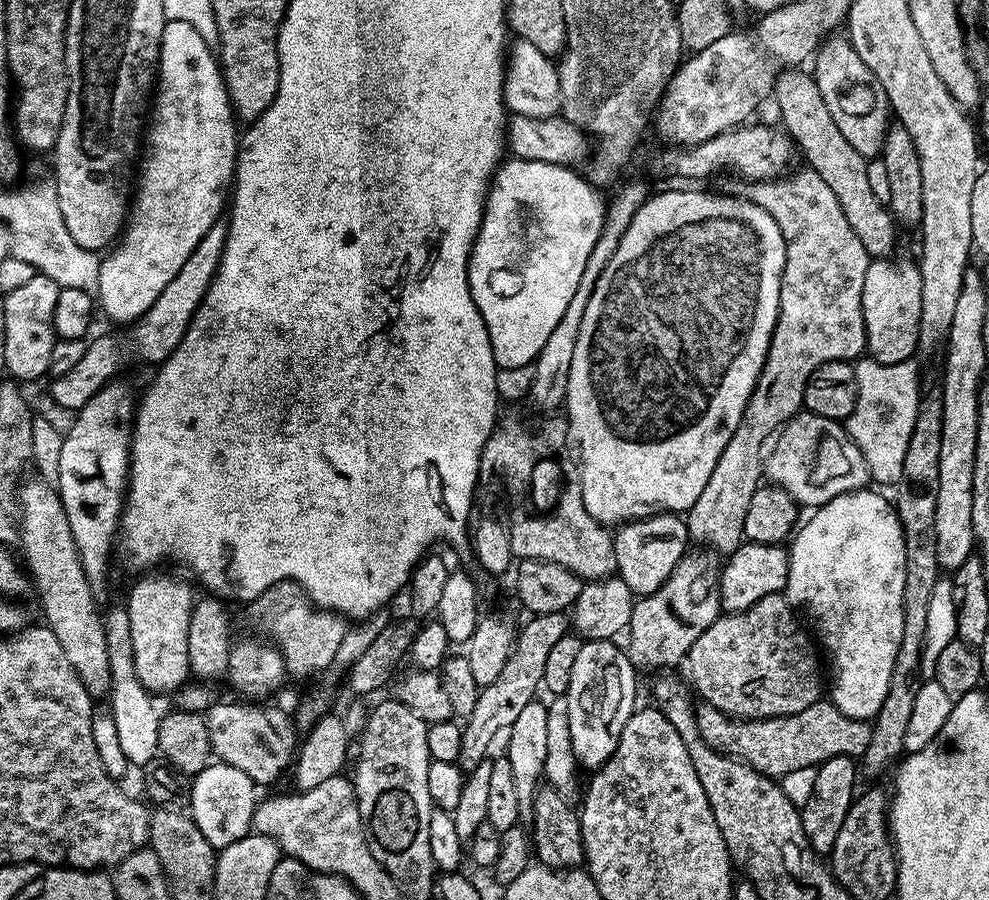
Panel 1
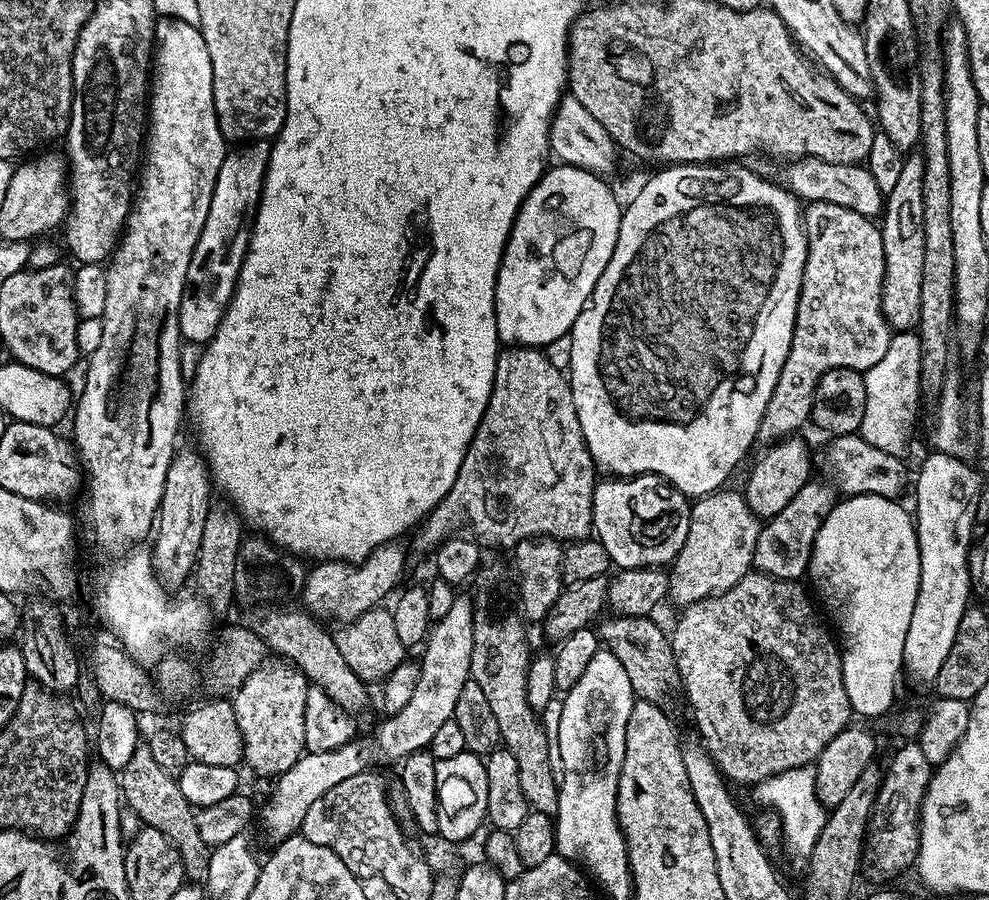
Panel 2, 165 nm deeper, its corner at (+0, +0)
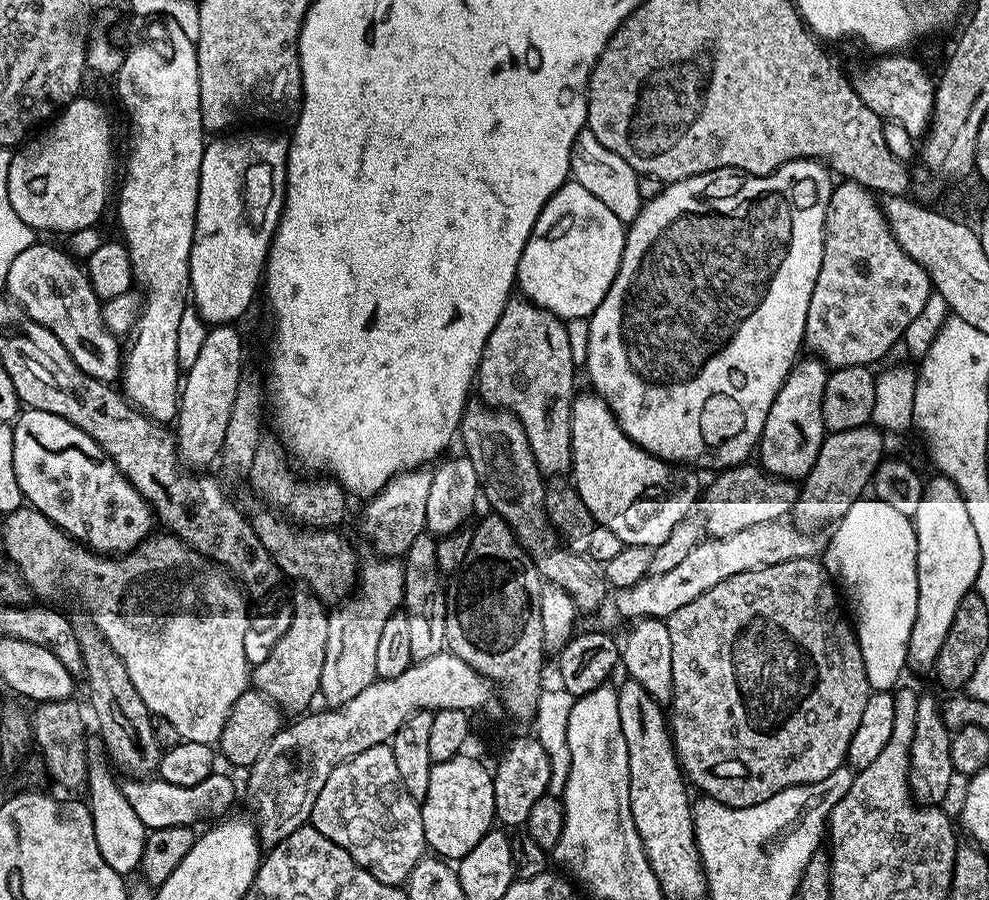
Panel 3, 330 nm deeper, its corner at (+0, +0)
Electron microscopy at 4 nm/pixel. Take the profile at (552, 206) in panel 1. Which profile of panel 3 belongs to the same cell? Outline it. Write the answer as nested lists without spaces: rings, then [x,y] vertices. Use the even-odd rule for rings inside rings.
[[[575,182],[562,185],[548,199],[546,206],[542,206],[542,214],[538,214],[532,236],[522,250],[522,258],[518,258],[515,287],[519,295],[531,304],[554,313],[565,322],[591,317],[602,298],[606,298],[606,290],[610,290],[618,274],[618,266],[624,253],[625,235],[625,224],[603,202],[598,202],[598,198],[594,198],[594,194],[586,190],[586,186]]]

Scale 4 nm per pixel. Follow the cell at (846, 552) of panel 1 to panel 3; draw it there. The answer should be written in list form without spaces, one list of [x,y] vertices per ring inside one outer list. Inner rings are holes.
[[[861,498],[837,520],[822,553],[825,572],[834,573],[843,595],[856,607],[854,627],[862,650],[862,662],[866,662],[866,678],[869,689],[886,692],[901,683],[900,675],[906,672],[907,646],[918,614],[918,574],[916,573],[916,528],[906,514],[894,510],[890,502],[875,498]]]

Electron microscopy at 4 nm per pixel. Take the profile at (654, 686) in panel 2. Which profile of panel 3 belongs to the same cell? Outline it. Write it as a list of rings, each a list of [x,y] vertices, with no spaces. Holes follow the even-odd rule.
[[[472,398],[460,419],[458,440],[464,443],[463,455],[474,462],[483,499],[488,499],[492,507],[489,509],[512,527],[522,550],[528,552],[541,577],[569,592],[581,613],[594,611],[604,600],[604,573],[587,555],[573,552],[549,520],[544,509],[546,477],[534,458],[522,422],[506,408],[492,408],[483,400]]]

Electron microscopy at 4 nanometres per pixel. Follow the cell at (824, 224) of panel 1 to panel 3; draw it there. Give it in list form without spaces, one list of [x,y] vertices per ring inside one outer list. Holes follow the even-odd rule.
[[[841,179],[839,183],[833,187],[832,197],[826,206],[822,266],[818,270],[818,282],[810,294],[810,310],[806,310],[804,344],[806,345],[807,351],[809,348],[809,350],[812,351],[809,353],[811,353],[813,357],[823,360],[825,365],[831,366],[833,369],[845,368],[851,364],[863,364],[865,366],[875,365],[875,360],[882,359],[896,343],[897,345],[901,343],[907,326],[922,312],[922,308],[926,306],[928,296],[931,295],[933,291],[934,289],[930,278],[926,274],[926,270],[922,270],[922,266],[918,266],[918,262],[914,262],[914,258],[910,258],[910,254],[906,254],[906,250],[902,250],[902,246],[898,244],[894,238],[894,234],[888,228],[888,220],[884,216],[881,201],[877,199],[873,193],[869,192],[867,188],[863,188],[858,182]]]

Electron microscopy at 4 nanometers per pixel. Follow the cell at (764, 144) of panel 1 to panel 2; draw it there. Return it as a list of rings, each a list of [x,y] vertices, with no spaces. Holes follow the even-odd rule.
[[[803,156],[800,160],[787,161],[783,167],[778,176],[779,183],[801,202],[808,204],[830,202],[834,206],[846,206],[854,210],[854,214],[862,214],[869,218],[879,217],[884,211],[886,194],[878,190],[878,182],[874,182],[874,174],[870,174],[870,170],[863,163],[839,164]]]

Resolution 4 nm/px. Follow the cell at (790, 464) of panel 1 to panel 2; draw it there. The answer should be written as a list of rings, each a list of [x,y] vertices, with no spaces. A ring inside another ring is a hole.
[[[858,434],[833,436],[827,442],[828,449],[824,452],[824,464],[829,472],[827,475],[845,497],[881,496],[887,500],[899,501],[900,495],[909,491],[910,474],[908,478],[908,468],[901,457],[886,454],[886,450],[878,450],[878,446],[870,446],[870,442]]]

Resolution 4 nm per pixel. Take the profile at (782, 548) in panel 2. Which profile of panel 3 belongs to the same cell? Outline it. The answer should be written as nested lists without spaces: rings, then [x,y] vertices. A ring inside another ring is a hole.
[[[875,426],[828,432],[814,466],[799,485],[800,497],[791,510],[791,519],[805,530],[820,530],[823,524],[835,525],[846,510],[850,510],[850,506],[869,491],[872,475],[886,456],[883,438],[881,429]]]

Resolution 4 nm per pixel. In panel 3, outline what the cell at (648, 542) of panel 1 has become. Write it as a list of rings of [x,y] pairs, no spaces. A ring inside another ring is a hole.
[[[583,394],[577,395],[572,401],[572,466],[570,476],[573,476],[571,479],[574,481],[576,493],[582,498],[586,510],[590,510],[593,520],[595,520],[597,524],[614,530],[614,534],[618,534],[618,538],[622,538],[624,544],[646,546],[647,548],[654,549],[662,542],[666,542],[670,538],[670,534],[676,531],[678,522],[682,522],[682,518],[686,518],[693,511],[692,503],[694,503],[695,500],[697,503],[698,497],[702,492],[696,476],[697,473],[693,471],[691,467],[674,464],[667,460],[660,460],[657,456],[650,455],[645,448],[633,442],[633,440],[620,429],[620,423],[614,418],[614,414],[610,411],[608,404],[603,398],[595,394],[587,395],[588,396],[583,396]]]

